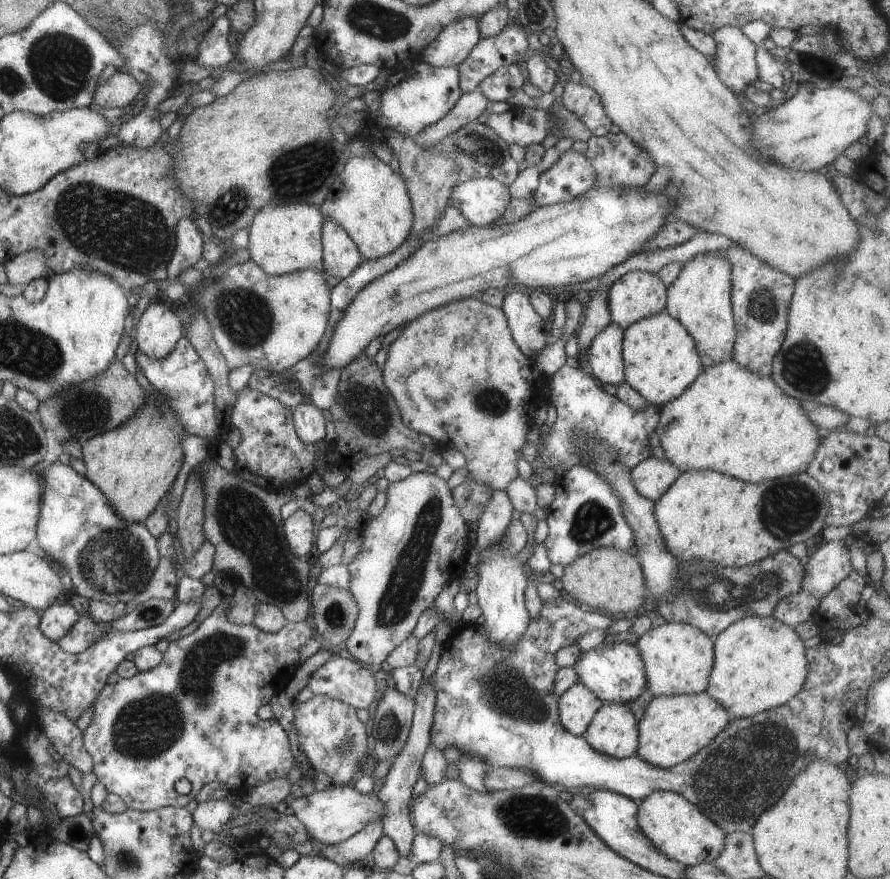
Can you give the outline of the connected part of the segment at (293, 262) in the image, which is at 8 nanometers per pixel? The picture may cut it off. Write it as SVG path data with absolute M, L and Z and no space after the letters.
M269 205L262 208L250 226L247 249L251 253L251 261L268 275L283 276L307 269L324 272L324 222L321 211L315 205Z

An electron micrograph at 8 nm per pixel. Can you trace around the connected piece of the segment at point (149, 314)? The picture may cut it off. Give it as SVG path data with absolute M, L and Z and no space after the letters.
M167 300L148 305L135 325L138 351L151 360L168 357L185 335L175 308Z

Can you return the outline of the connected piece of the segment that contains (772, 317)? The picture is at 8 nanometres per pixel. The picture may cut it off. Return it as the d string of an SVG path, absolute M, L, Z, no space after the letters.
M738 244L728 251L718 252L733 264L732 307L737 331L734 361L750 370L750 373L770 377L773 374L774 358L785 340L787 313L794 293L795 278L773 268Z

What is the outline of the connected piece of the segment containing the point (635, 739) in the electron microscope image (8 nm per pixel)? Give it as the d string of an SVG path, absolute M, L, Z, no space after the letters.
M604 703L583 738L598 753L616 759L632 757L639 746L639 721L629 704Z

